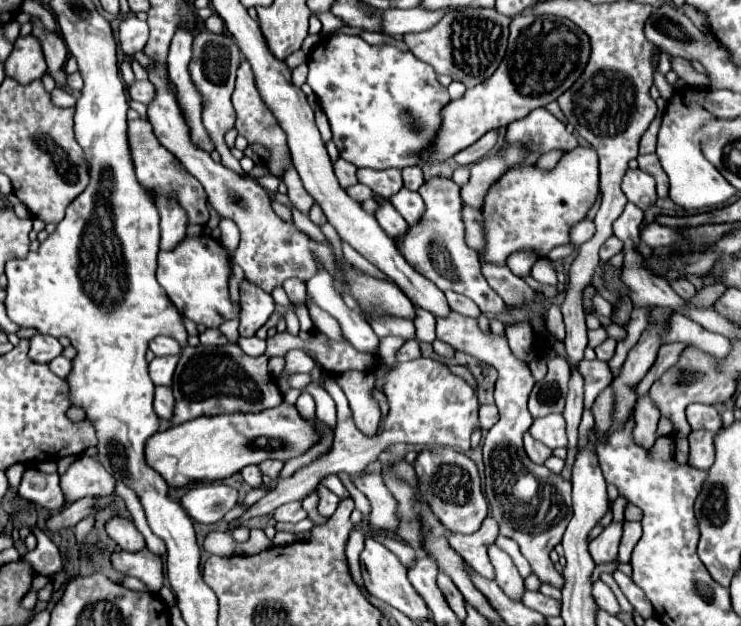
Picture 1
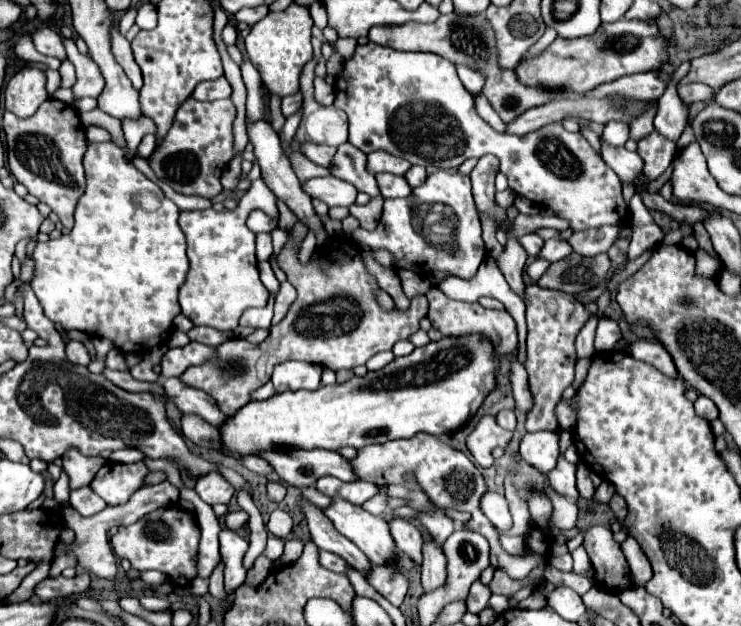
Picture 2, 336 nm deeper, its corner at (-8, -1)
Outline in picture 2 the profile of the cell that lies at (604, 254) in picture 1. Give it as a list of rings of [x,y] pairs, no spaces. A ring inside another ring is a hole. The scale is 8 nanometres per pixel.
[[[602,226],[602,228],[590,228],[582,232],[574,232],[568,238],[568,244],[576,254],[582,256],[596,256],[606,252],[618,238],[618,226]]]

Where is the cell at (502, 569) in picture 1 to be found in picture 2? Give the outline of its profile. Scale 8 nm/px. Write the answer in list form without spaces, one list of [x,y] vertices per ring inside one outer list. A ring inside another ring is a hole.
[[[484,492],[480,500],[480,510],[484,516],[498,528],[498,530],[510,530],[512,528],[512,516],[508,512],[508,502],[498,492]]]

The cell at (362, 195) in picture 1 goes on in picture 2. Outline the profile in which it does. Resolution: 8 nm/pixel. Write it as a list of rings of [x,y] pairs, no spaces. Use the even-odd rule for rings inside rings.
[[[324,176],[324,178],[310,178],[306,182],[302,182],[302,190],[310,196],[310,198],[318,198],[322,202],[326,202],[330,208],[332,206],[344,206],[350,208],[354,204],[354,198],[358,194],[358,190],[348,184],[346,180],[334,178],[334,176]]]

